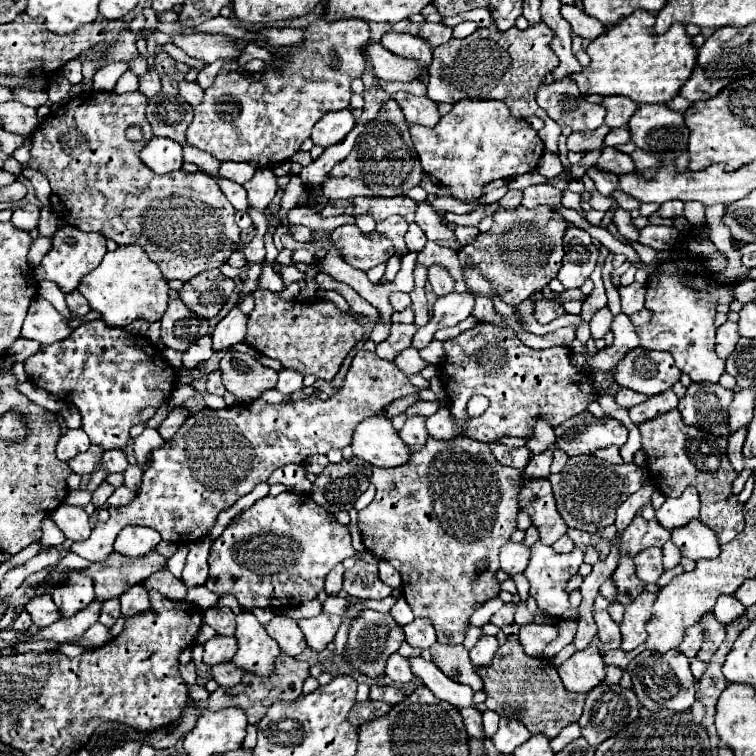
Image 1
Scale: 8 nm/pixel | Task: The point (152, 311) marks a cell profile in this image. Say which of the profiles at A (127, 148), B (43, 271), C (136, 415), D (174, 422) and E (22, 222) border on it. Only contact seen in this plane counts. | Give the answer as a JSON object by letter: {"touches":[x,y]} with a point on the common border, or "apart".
{"A":{"touches":[148,257]},"B":{"touches":[92,270]},"C":{"touches":[111,326]},"D":"apart","E":"apart"}

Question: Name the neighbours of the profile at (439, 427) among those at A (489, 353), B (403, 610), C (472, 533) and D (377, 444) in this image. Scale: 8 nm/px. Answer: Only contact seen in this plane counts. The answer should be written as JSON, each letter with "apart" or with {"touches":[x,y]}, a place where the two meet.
{"A":{"touches":[454,421]},"B":"apart","C":{"touches":[444,438]},"D":"apart"}

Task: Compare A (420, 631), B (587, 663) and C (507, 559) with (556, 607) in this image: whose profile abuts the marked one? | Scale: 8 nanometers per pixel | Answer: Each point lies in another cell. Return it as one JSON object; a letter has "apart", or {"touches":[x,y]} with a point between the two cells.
{"A":"apart","B":"apart","C":{"touches":[528,560]}}

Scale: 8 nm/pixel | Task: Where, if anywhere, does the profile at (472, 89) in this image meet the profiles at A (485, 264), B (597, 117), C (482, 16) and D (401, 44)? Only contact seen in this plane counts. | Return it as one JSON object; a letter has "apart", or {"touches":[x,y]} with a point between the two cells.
{"A":"apart","B":{"touches":[545,110]},"C":{"touches":[487,25]},"D":{"touches":[431,57]}}

